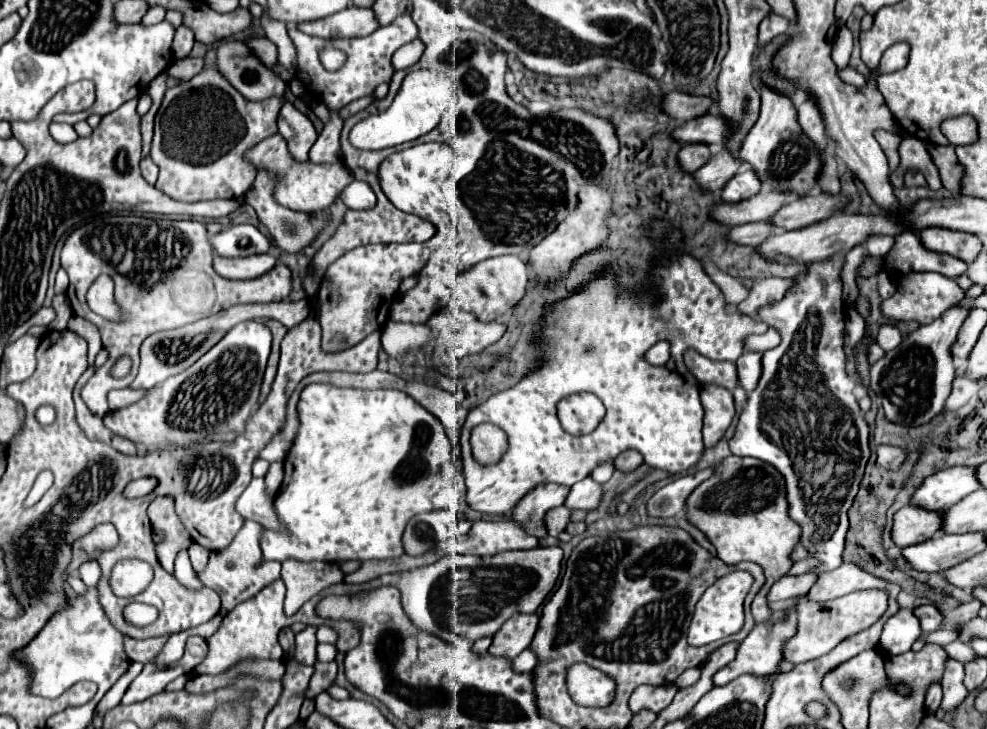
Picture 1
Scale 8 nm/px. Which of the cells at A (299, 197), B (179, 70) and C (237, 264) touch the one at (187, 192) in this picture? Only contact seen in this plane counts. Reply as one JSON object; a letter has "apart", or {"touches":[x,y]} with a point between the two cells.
{"A":{"touches":[254,146]},"B":{"touches":[197,73]},"C":"apart"}

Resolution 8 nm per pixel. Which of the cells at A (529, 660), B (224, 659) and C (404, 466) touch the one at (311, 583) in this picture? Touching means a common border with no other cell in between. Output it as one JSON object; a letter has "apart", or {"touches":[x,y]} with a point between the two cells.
{"A":"apart","B":{"touches":[284,597]},"C":{"touches":[310,562]}}

